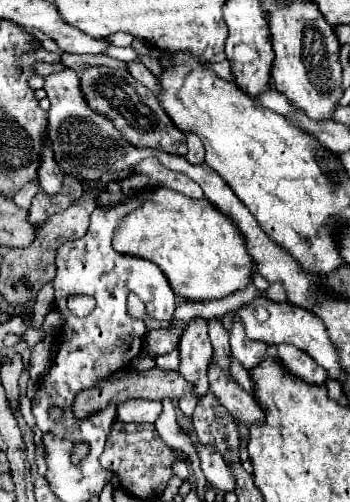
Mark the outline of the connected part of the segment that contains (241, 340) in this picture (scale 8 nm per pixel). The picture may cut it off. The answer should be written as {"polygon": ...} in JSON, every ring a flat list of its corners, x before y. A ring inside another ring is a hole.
{"polygon":[[235,319,233,329,231,329,231,355,239,359,243,367,249,371,265,359,265,351,267,351,267,345,263,341,247,339,243,323]]}

